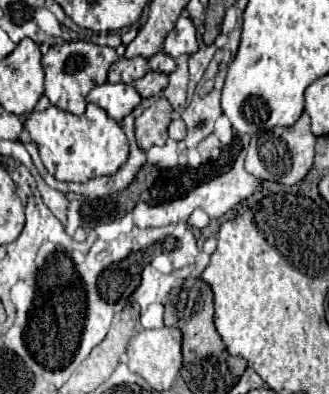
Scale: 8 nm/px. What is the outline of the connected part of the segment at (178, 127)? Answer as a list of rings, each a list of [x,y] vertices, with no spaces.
[[[174,117],[172,123],[170,123],[170,127],[168,127],[168,137],[180,141],[180,139],[184,139],[184,135],[186,135],[186,125],[184,125],[184,121],[182,121],[180,117]]]

